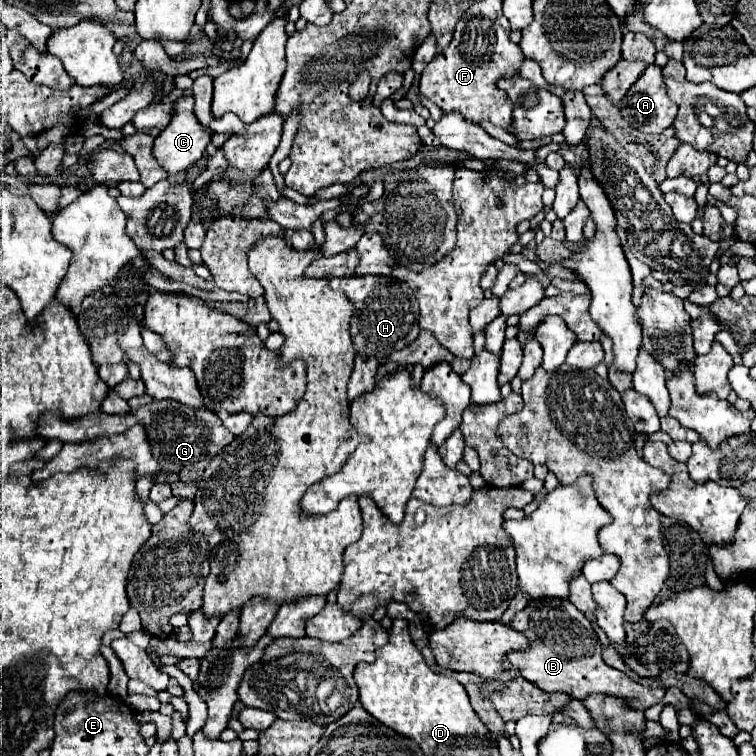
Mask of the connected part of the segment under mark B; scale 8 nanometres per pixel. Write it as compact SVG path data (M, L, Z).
M531 600L525 610L521 610L517 618L511 620L511 628L523 632L529 638L531 648L525 652L509 652L507 660L519 670L521 676L545 692L565 692L577 700L585 700L591 694L615 696L625 700L625 704L633 710L641 712L661 702L665 696L665 688L639 684L627 674L607 666L601 658L601 642L591 622L569 600Z

